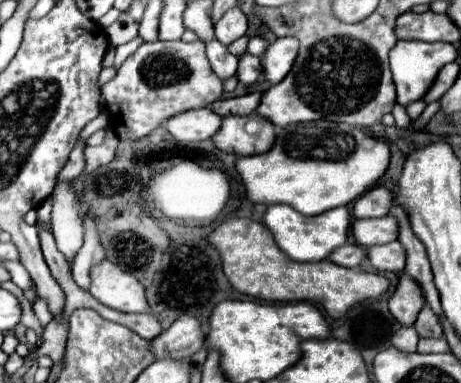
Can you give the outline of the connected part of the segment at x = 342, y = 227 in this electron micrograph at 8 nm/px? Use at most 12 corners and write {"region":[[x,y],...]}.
{"region":[[270,205],[262,225],[294,261],[346,243],[348,207],[304,217]]}

